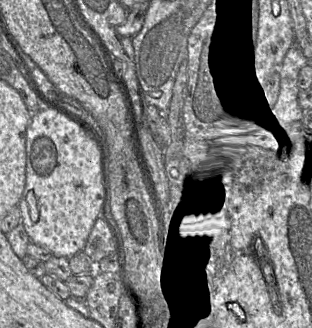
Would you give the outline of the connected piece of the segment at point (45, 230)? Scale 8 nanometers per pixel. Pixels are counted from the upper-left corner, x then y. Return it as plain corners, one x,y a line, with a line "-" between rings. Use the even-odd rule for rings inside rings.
42,107
38,112
32,114
31,121
26,131
25,149
25,186
22,197
17,205
20,210
20,223
23,225
32,243
47,249
55,257
69,258
83,250
96,219
101,217
100,212
103,204
104,187
101,177
100,154
97,145
75,122
54,109

